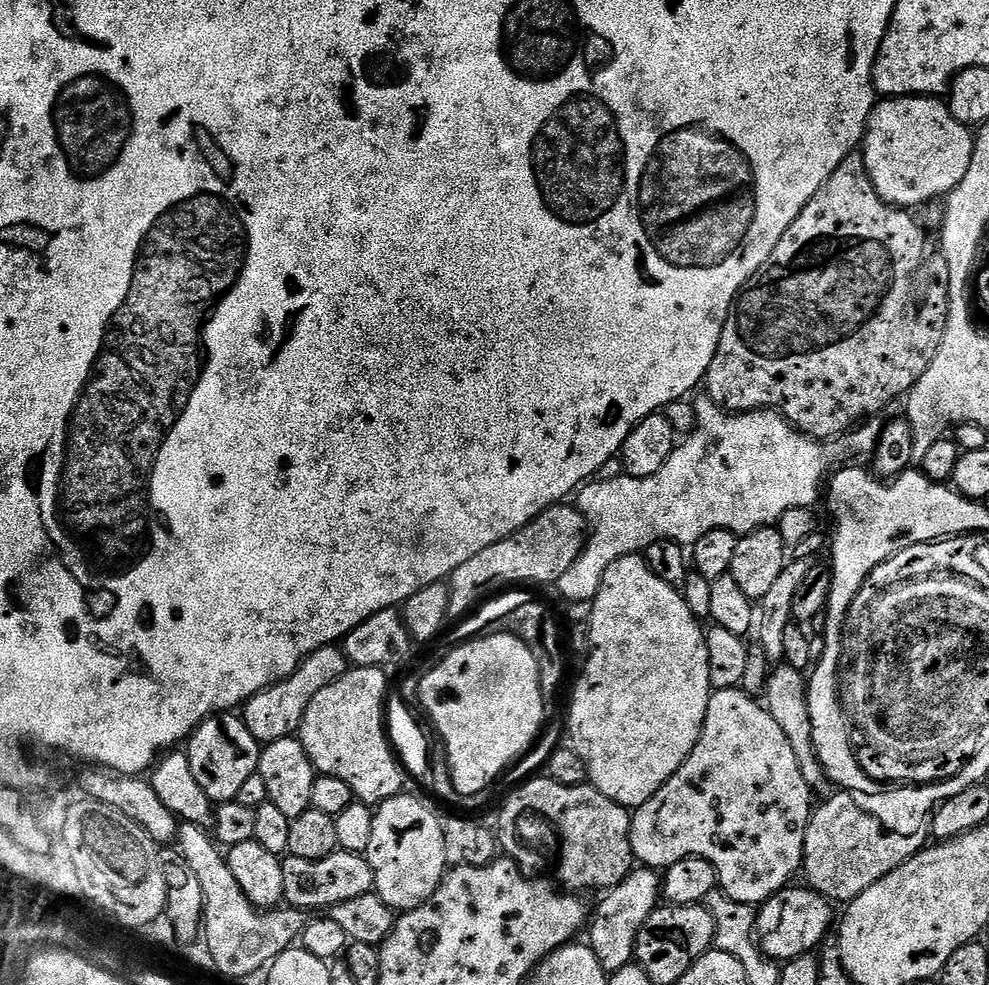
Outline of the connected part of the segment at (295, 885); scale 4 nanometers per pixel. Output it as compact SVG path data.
M337 850L326 858L311 860L288 854L282 860L282 886L284 900L291 907L301 910L324 908L331 910L338 902L349 898L358 898L358 894L373 891L374 874L367 855Z

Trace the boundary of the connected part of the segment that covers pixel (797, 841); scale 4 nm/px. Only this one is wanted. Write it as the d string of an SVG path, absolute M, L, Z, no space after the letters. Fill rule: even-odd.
M743 687L715 689L706 706L706 722L702 726L702 734L698 738L694 750L690 750L686 762L682 762L682 766L678 766L676 773L641 808L632 812L632 825L630 826L632 855L643 867L657 870L674 866L674 862L682 862L687 856L697 856L714 866L719 887L727 896L734 898L734 902L753 906L765 904L774 893L789 887L793 883L792 875L795 872L797 875L801 871L806 846L806 830L809 822L812 821L814 811L812 792L814 792L813 785L808 784L806 778L802 778L798 758L794 758L794 749L790 747L790 738L786 738L786 734L782 734L782 726L778 726L778 722L774 722L767 707L757 697L748 695Z

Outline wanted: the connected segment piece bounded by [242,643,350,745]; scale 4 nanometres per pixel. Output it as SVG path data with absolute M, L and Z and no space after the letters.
M339 643L327 644L314 650L314 654L306 657L294 674L254 694L248 703L243 705L242 719L246 730L250 730L250 734L254 734L254 738L259 740L261 745L287 736L296 736L299 733L302 718L306 718L306 706L314 702L314 694L318 694L318 690L326 690L330 682L342 678L349 671L348 655Z

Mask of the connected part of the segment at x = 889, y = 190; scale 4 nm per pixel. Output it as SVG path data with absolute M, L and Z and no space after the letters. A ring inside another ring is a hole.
M894 96L881 99L873 107L868 129L864 131L862 155L870 174L870 182L874 182L874 190L878 190L880 197L895 208L916 210L919 204L928 204L939 196L940 199L947 197L948 193L958 187L962 178L966 178L966 170L970 170L973 147L973 129L958 122L958 118L950 114L943 99L931 96Z

